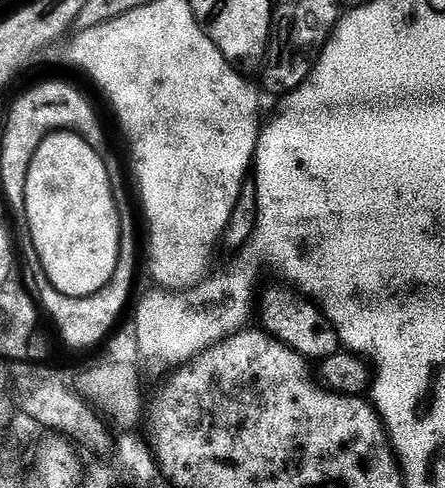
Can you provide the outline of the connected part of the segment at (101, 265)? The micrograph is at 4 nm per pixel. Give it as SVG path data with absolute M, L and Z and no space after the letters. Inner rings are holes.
M59 130L42 140L26 176L25 210L22 214L28 218L27 237L31 238L52 287L70 298L89 298L106 288L120 259L120 210L112 195L108 166L100 157L101 151L92 147L92 143L81 134Z

